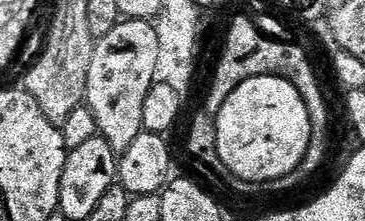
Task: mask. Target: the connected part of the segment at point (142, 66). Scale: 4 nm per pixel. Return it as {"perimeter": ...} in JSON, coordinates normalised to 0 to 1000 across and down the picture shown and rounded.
{"perimeter":[[[334,86],[329,109],[304,136],[277,181],[255,204],[255,258],[249,262],[249,317],[238,317],[238,407],[233,412],[233,471],[244,511],[260,534],[266,588],[277,620],[323,697],[348,679],[370,624],[392,593],[392,457],[414,389],[430,357],[430,303],[436,299],[436,154],[416,104],[395,90]]]}

